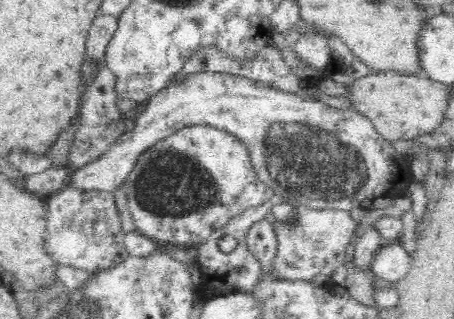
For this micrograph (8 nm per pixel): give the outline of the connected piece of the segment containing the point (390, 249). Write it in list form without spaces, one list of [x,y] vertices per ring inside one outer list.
[[[402,244],[380,248],[374,255],[370,276],[375,277],[377,284],[394,285],[407,274],[410,261],[411,255]]]

